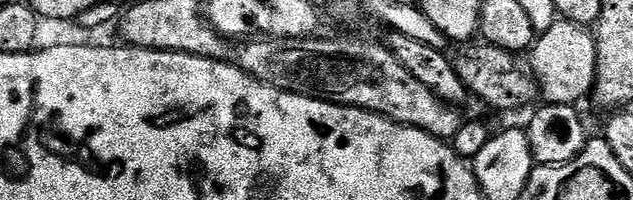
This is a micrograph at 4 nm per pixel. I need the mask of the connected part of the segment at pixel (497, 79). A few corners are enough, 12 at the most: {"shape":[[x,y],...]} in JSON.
{"shape":[[483,39],[451,60],[470,94],[493,109],[521,109],[539,86],[518,54]]}

